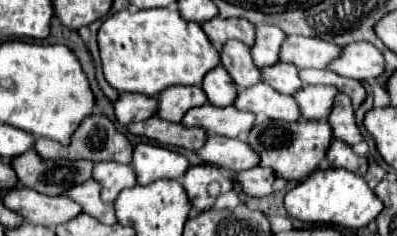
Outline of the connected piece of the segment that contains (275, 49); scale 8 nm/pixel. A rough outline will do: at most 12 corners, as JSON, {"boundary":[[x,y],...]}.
{"boundary":[[257,26],[251,58],[255,66],[277,62],[285,32]]}

